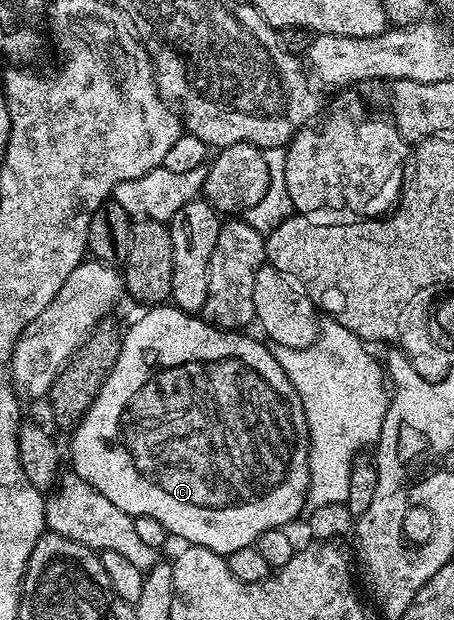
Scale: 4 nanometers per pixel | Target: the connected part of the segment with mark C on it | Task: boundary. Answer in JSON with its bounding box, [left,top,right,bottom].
[70,305,310,557]

